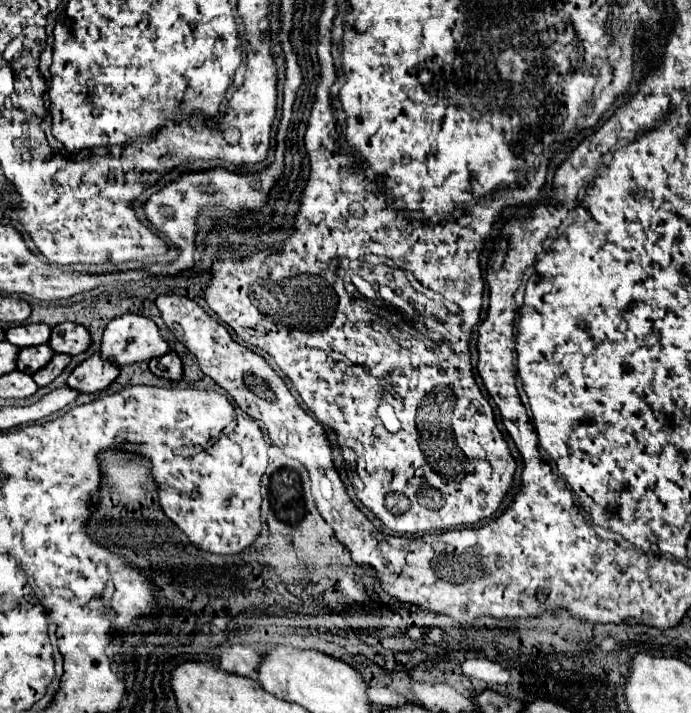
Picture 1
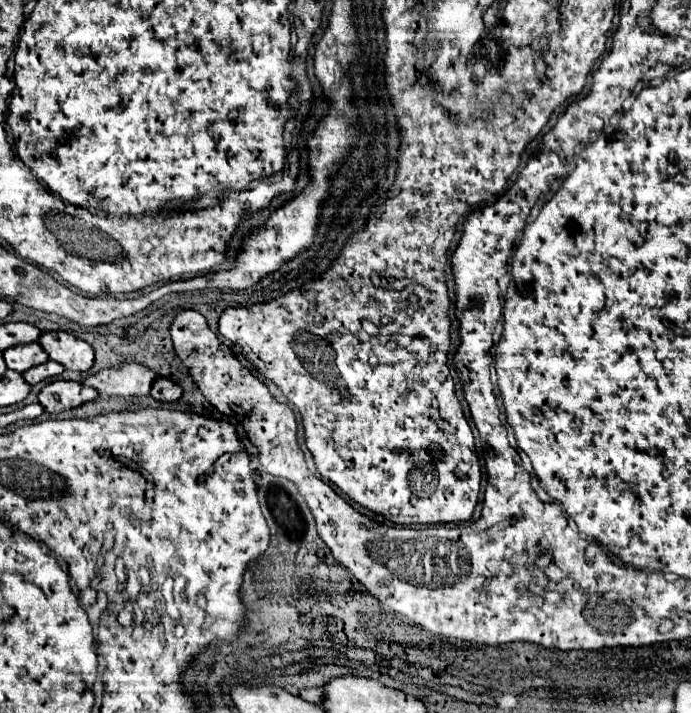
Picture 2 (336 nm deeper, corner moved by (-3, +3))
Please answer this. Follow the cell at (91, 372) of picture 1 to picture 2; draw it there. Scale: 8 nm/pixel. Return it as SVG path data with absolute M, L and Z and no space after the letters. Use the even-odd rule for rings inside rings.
M54 381L40 391L38 403L44 407L46 413L60 413L96 397L98 393L94 393L94 389L84 389L84 385L76 381Z

